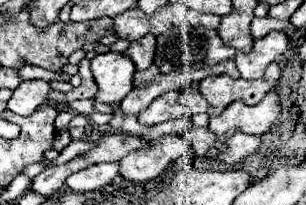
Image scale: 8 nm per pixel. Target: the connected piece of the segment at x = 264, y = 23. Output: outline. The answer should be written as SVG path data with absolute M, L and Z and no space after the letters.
M256 17L253 19L250 25L251 34L254 40L258 40L272 29L288 29L288 21L281 21L270 17Z

